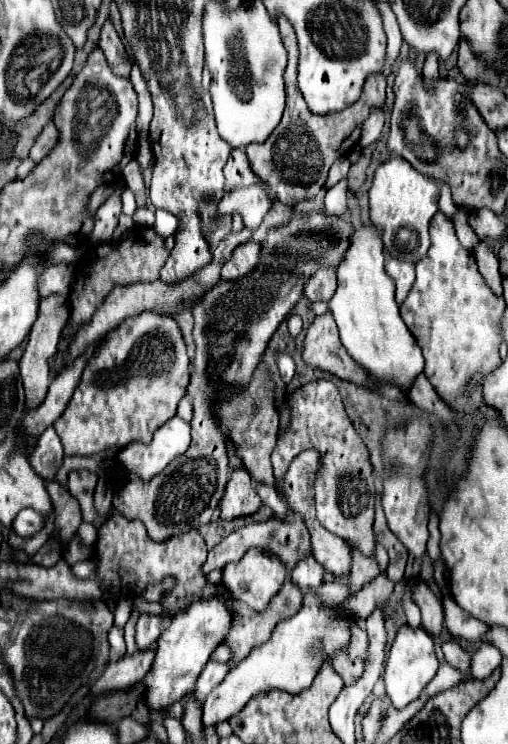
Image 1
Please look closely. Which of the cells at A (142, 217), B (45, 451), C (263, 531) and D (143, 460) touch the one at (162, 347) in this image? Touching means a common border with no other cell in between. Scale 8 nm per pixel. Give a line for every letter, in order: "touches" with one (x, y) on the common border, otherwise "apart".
A: apart
B: touches (59, 439)
C: apart
D: touches (152, 435)

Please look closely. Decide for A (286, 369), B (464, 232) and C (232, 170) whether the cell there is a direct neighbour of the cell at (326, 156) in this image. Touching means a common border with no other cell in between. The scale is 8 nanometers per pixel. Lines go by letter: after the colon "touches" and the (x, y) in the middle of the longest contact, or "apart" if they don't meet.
A: apart
B: apart
C: touches (253, 170)

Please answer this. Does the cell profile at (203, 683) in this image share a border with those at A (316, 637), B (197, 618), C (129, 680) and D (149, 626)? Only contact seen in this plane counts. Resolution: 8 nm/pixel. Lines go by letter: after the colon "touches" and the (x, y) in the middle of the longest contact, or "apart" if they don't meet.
A: touches (217, 685)
B: touches (199, 675)
C: apart
D: apart

